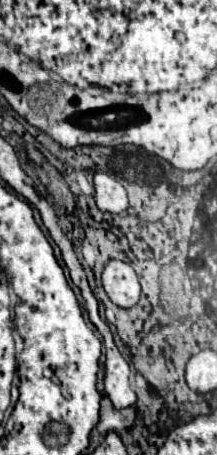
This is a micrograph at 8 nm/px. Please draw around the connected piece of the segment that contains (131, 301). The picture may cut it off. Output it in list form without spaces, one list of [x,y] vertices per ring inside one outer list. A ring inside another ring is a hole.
[[[109,261],[101,273],[101,281],[107,297],[119,307],[133,307],[141,295],[137,273],[125,261]]]

